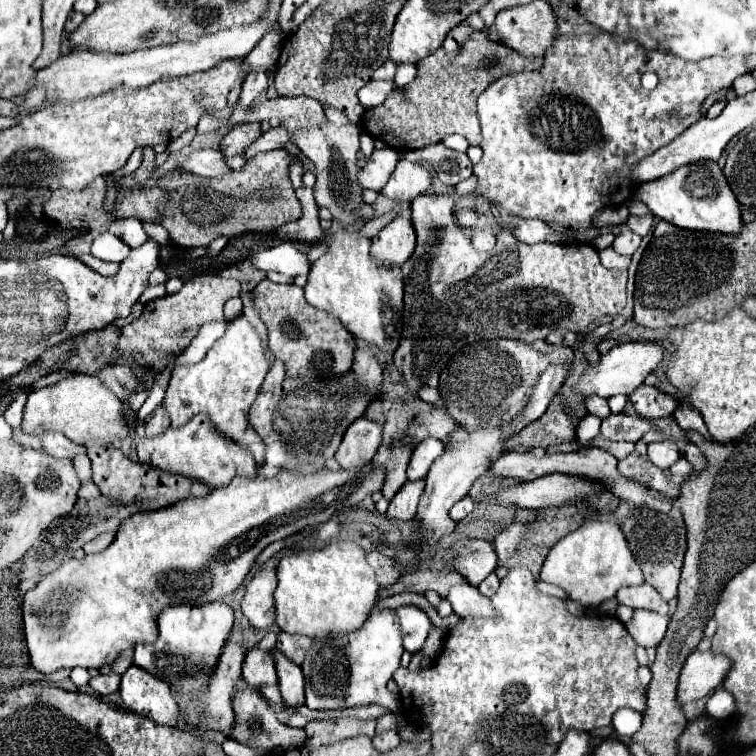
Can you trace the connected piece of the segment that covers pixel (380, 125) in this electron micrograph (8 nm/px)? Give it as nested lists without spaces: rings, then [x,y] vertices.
[[[482,31],[470,35],[460,51],[452,57],[442,47],[416,63],[416,77],[404,87],[394,87],[386,101],[378,107],[366,109],[362,115],[362,129],[398,151],[422,149],[440,143],[450,133],[460,133],[470,145],[480,145],[480,125],[476,115],[476,99],[502,75],[536,71],[544,63],[542,57],[524,57],[506,45],[490,41]]]

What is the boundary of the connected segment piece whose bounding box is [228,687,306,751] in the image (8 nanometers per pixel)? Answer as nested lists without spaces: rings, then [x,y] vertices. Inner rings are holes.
[[[246,687],[246,691],[236,691],[232,697],[232,709],[234,709],[234,727],[228,733],[230,739],[248,745],[248,747],[264,747],[264,749],[272,749],[272,747],[282,747],[282,749],[296,749],[306,741],[306,733],[304,729],[288,729],[286,725],[282,725],[276,719],[276,713],[270,709],[268,701],[260,695],[258,689]]]

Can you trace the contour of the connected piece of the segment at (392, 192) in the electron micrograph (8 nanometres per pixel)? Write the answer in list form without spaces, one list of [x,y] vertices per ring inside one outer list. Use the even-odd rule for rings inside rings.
[[[398,161],[390,181],[384,185],[380,193],[384,193],[388,199],[416,199],[418,195],[426,193],[432,185],[432,175],[426,167],[414,161]]]

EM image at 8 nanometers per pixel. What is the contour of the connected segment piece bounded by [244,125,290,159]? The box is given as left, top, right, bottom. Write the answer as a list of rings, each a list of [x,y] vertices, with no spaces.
[[[278,125],[276,129],[270,129],[270,131],[262,133],[262,135],[244,151],[244,157],[250,159],[250,157],[254,157],[254,155],[260,153],[260,151],[278,149],[282,143],[290,143],[290,137],[288,137],[288,131],[284,131],[284,129]]]

